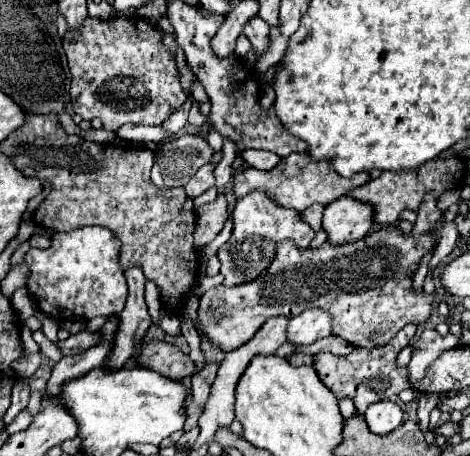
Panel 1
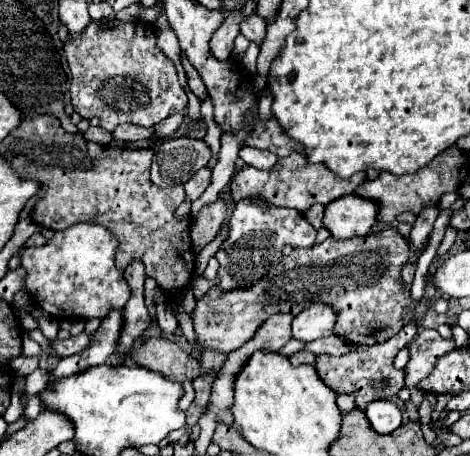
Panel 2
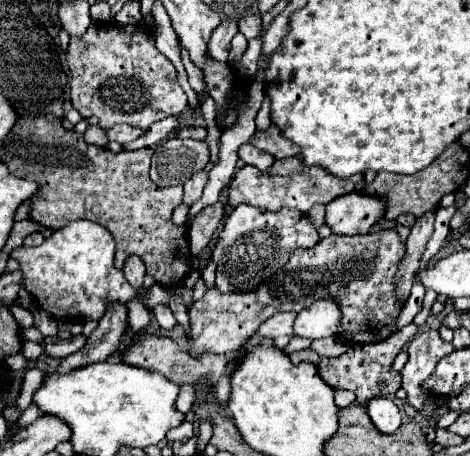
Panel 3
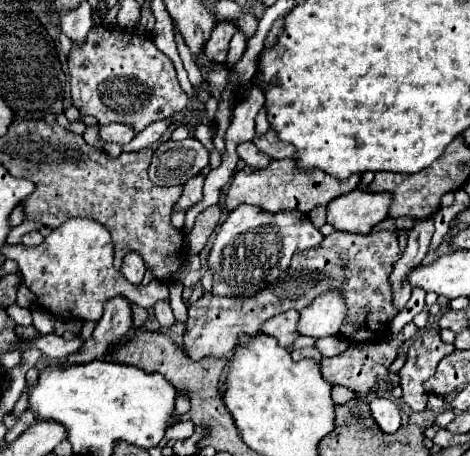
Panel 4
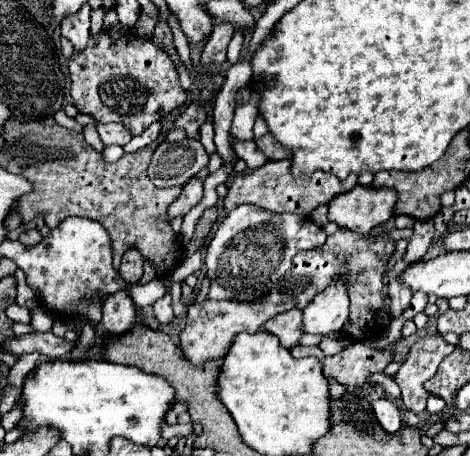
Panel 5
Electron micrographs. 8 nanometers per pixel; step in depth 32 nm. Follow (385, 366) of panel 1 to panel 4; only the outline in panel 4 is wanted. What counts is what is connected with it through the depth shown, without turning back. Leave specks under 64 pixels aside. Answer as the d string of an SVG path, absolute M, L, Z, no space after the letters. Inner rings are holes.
M413 322L404 326L402 332L388 344L350 344L342 354L332 356L332 358L322 358L320 360L320 368L322 368L322 376L326 382L330 384L340 384L346 388L356 390L358 394L368 394L368 392L378 392L378 390L388 390L388 384L398 384L398 376L388 372L388 366L394 362L394 356L398 354L398 346L405 340L410 339L417 332L417 327Z

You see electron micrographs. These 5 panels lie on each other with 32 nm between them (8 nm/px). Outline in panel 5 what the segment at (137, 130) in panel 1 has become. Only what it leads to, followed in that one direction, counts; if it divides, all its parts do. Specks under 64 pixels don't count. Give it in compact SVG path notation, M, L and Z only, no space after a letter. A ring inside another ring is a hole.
M96 122L96 130L100 134L100 140L104 146L110 146L110 144L118 144L118 146L124 146L130 142L130 132L126 128L122 128L120 124L102 124L102 122Z

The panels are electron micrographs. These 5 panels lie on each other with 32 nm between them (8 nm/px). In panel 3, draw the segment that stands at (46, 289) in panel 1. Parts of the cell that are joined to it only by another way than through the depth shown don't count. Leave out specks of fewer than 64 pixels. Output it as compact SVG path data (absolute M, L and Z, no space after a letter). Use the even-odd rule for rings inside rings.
M72 220L64 228L58 228L36 248L20 246L10 252L10 258L18 260L24 272L24 288L38 300L42 310L54 318L84 318L100 320L110 302L128 302L138 296L124 274L114 268L114 238L112 234L88 220Z

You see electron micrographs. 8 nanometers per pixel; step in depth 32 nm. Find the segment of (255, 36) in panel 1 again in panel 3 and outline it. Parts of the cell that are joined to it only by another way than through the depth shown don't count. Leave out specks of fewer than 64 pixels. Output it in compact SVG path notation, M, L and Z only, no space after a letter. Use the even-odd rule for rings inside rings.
M246 14L238 16L239 31L246 37L247 40L258 36L261 30L262 19L260 16Z

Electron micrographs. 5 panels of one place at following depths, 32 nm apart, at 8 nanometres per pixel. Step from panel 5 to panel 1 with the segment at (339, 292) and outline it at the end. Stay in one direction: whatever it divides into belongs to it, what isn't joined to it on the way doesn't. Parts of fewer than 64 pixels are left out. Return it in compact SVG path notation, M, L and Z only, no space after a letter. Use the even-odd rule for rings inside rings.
M324 308L304 310L288 324L288 340L294 344L312 344L332 334L332 316Z

